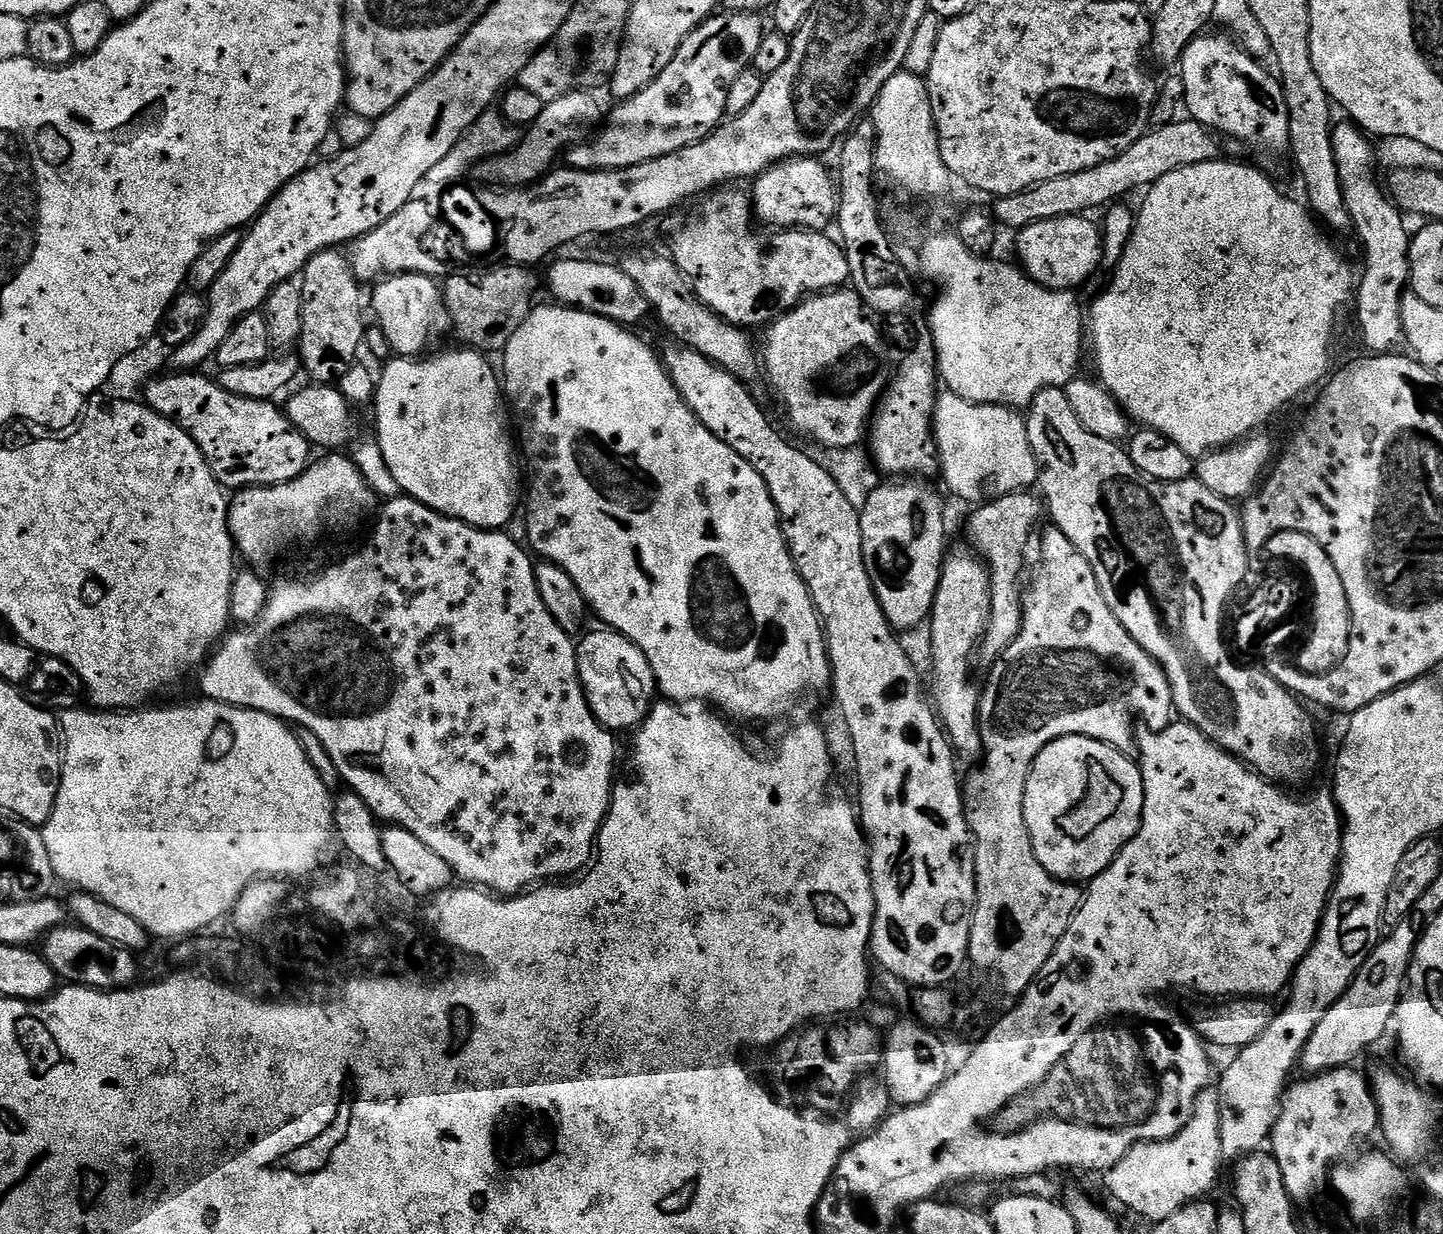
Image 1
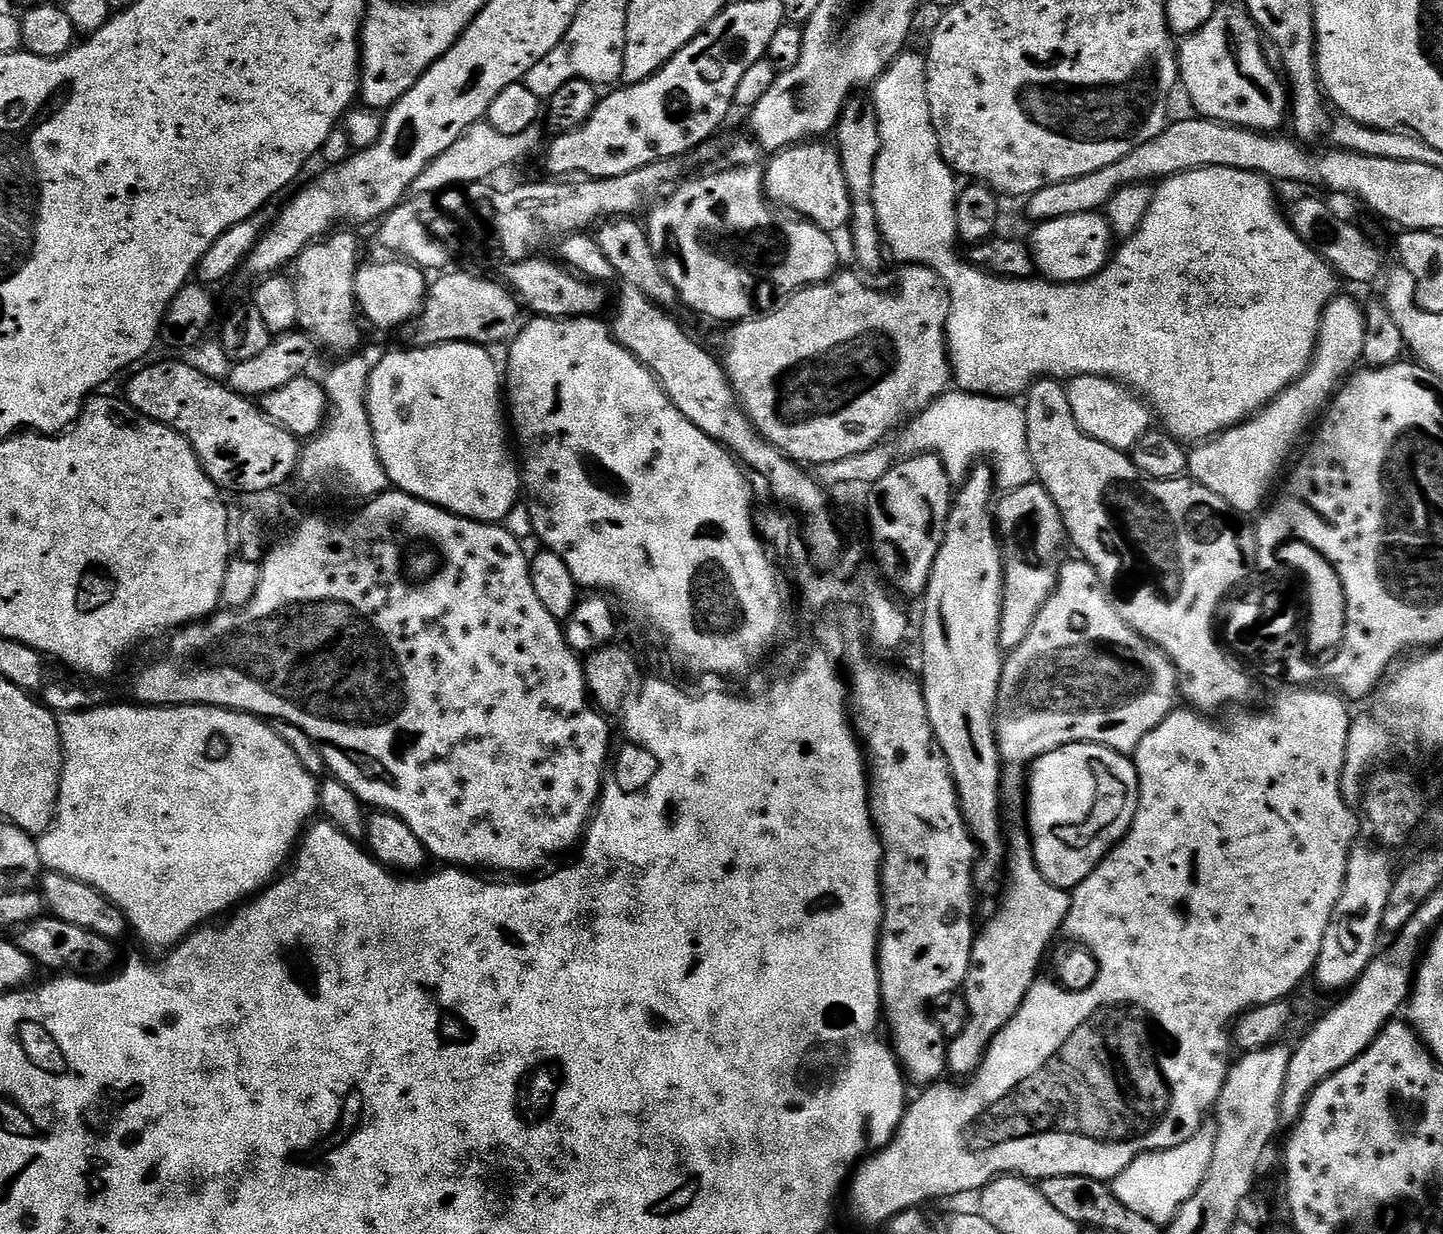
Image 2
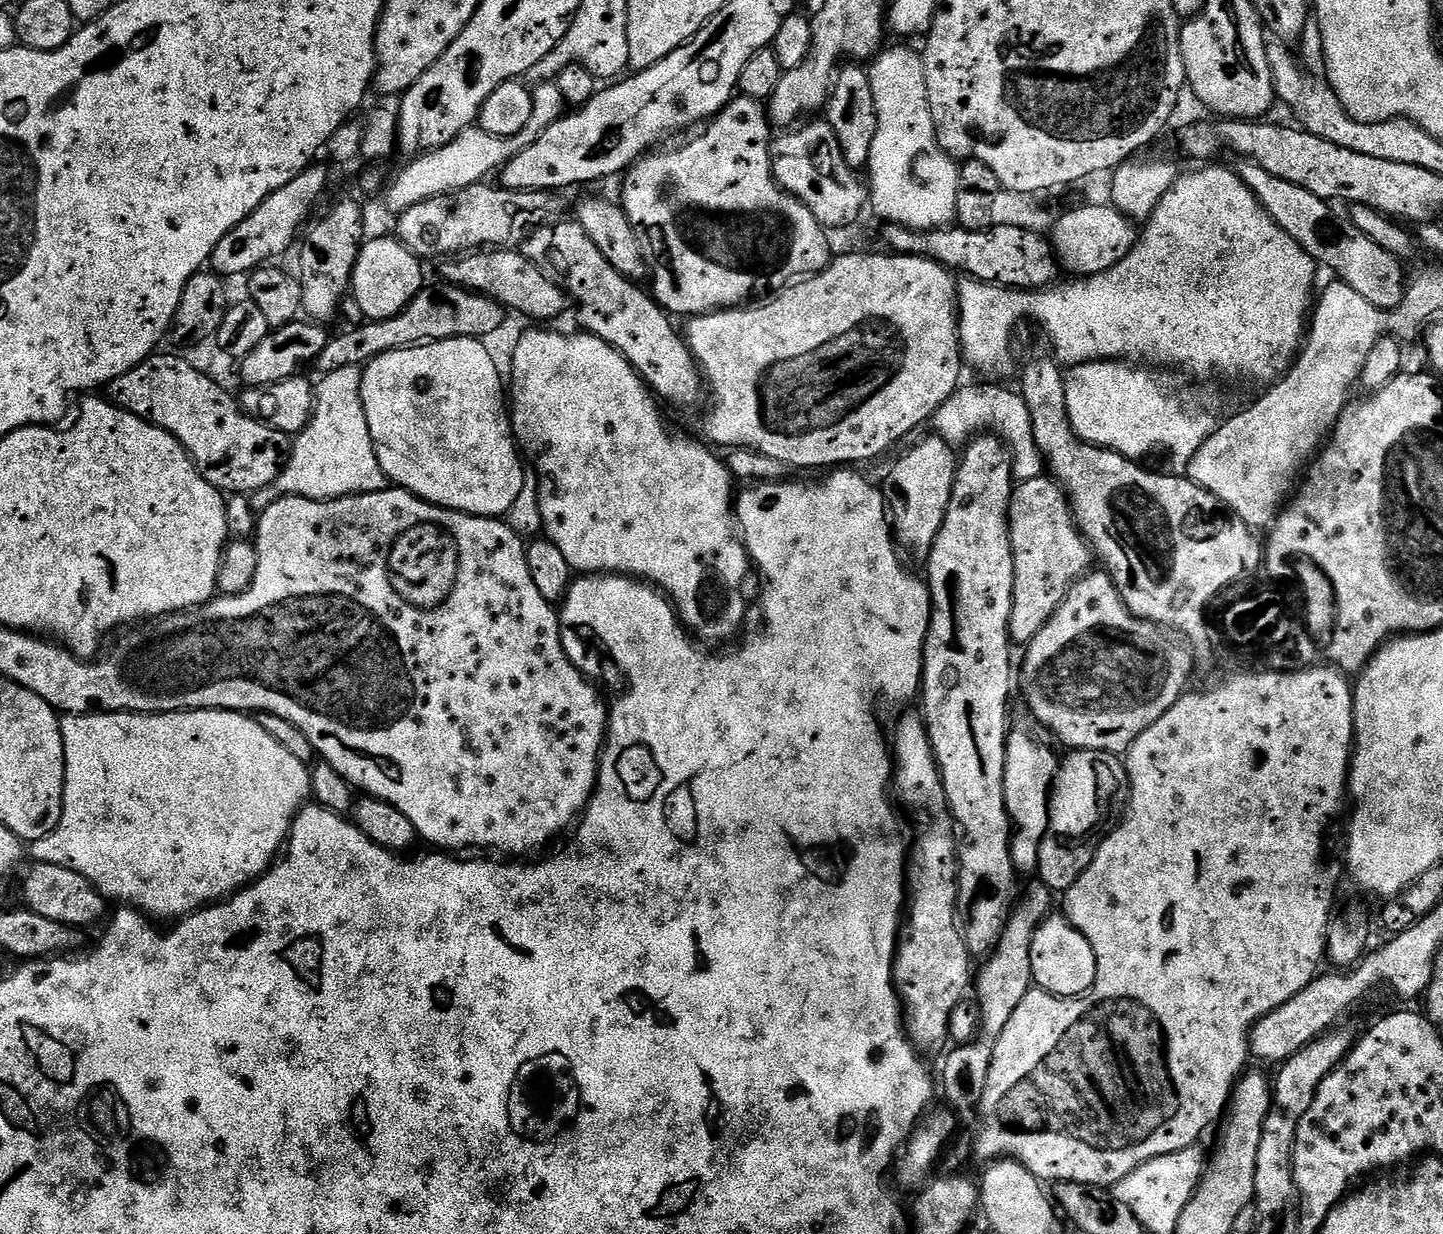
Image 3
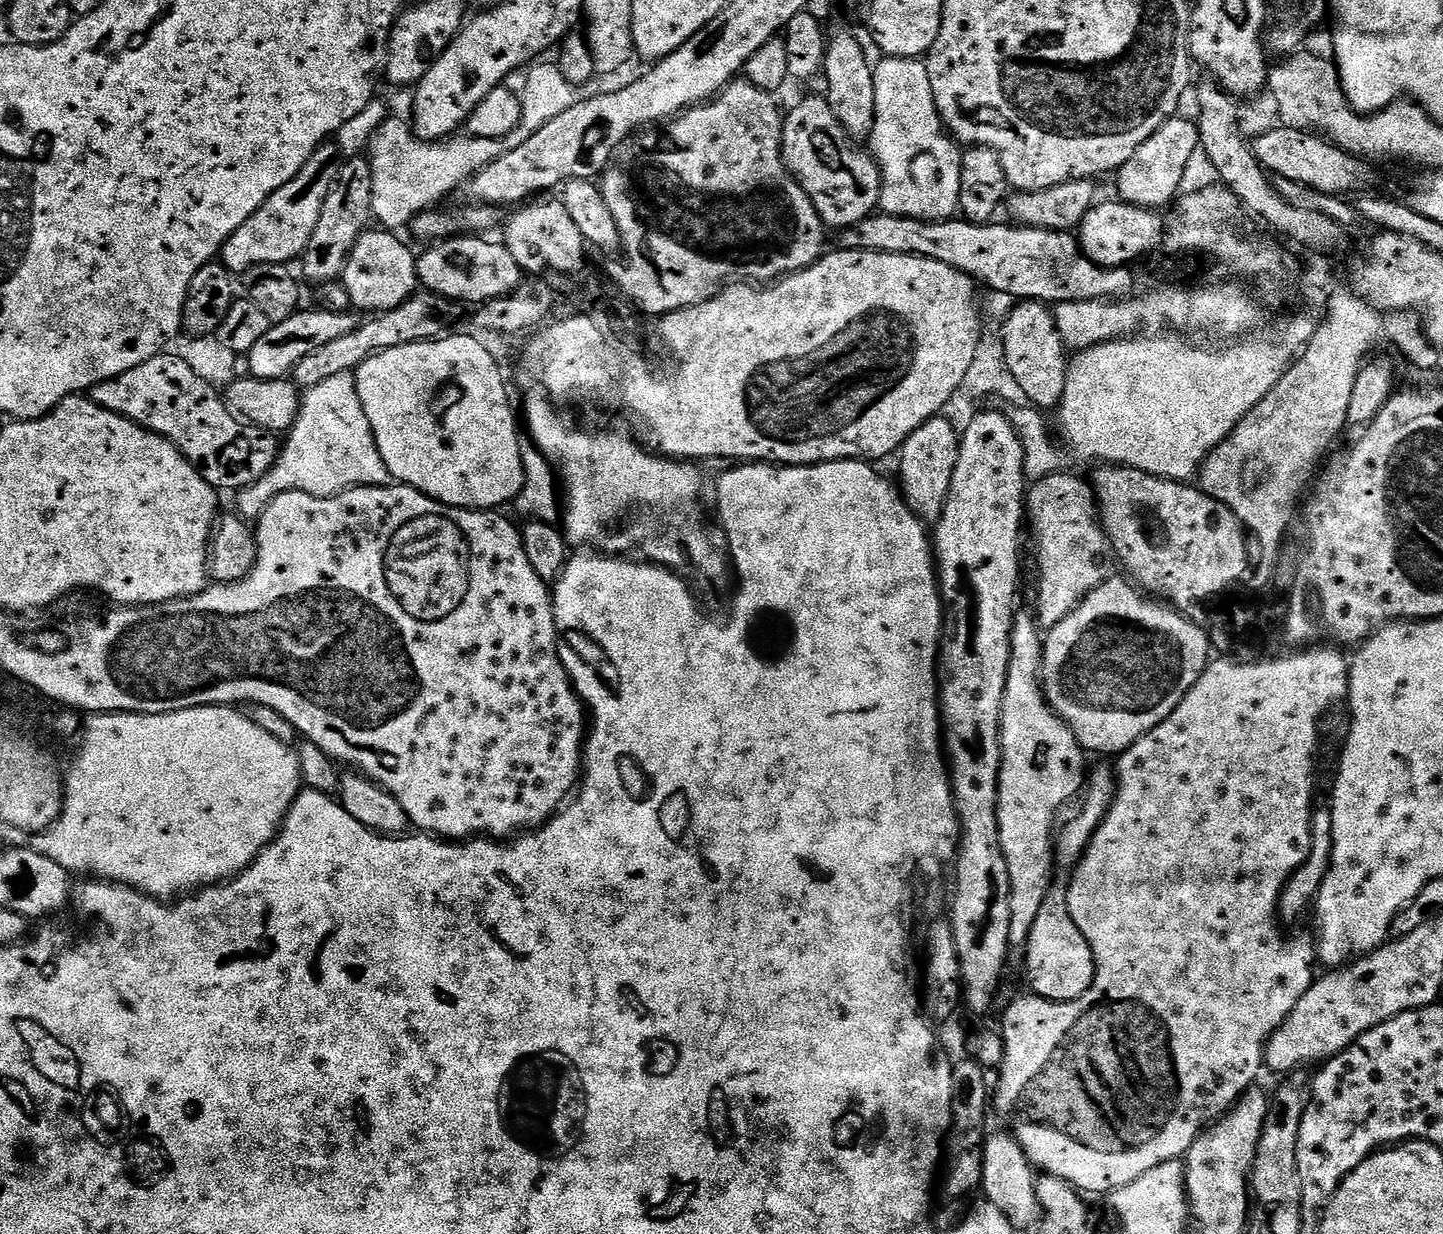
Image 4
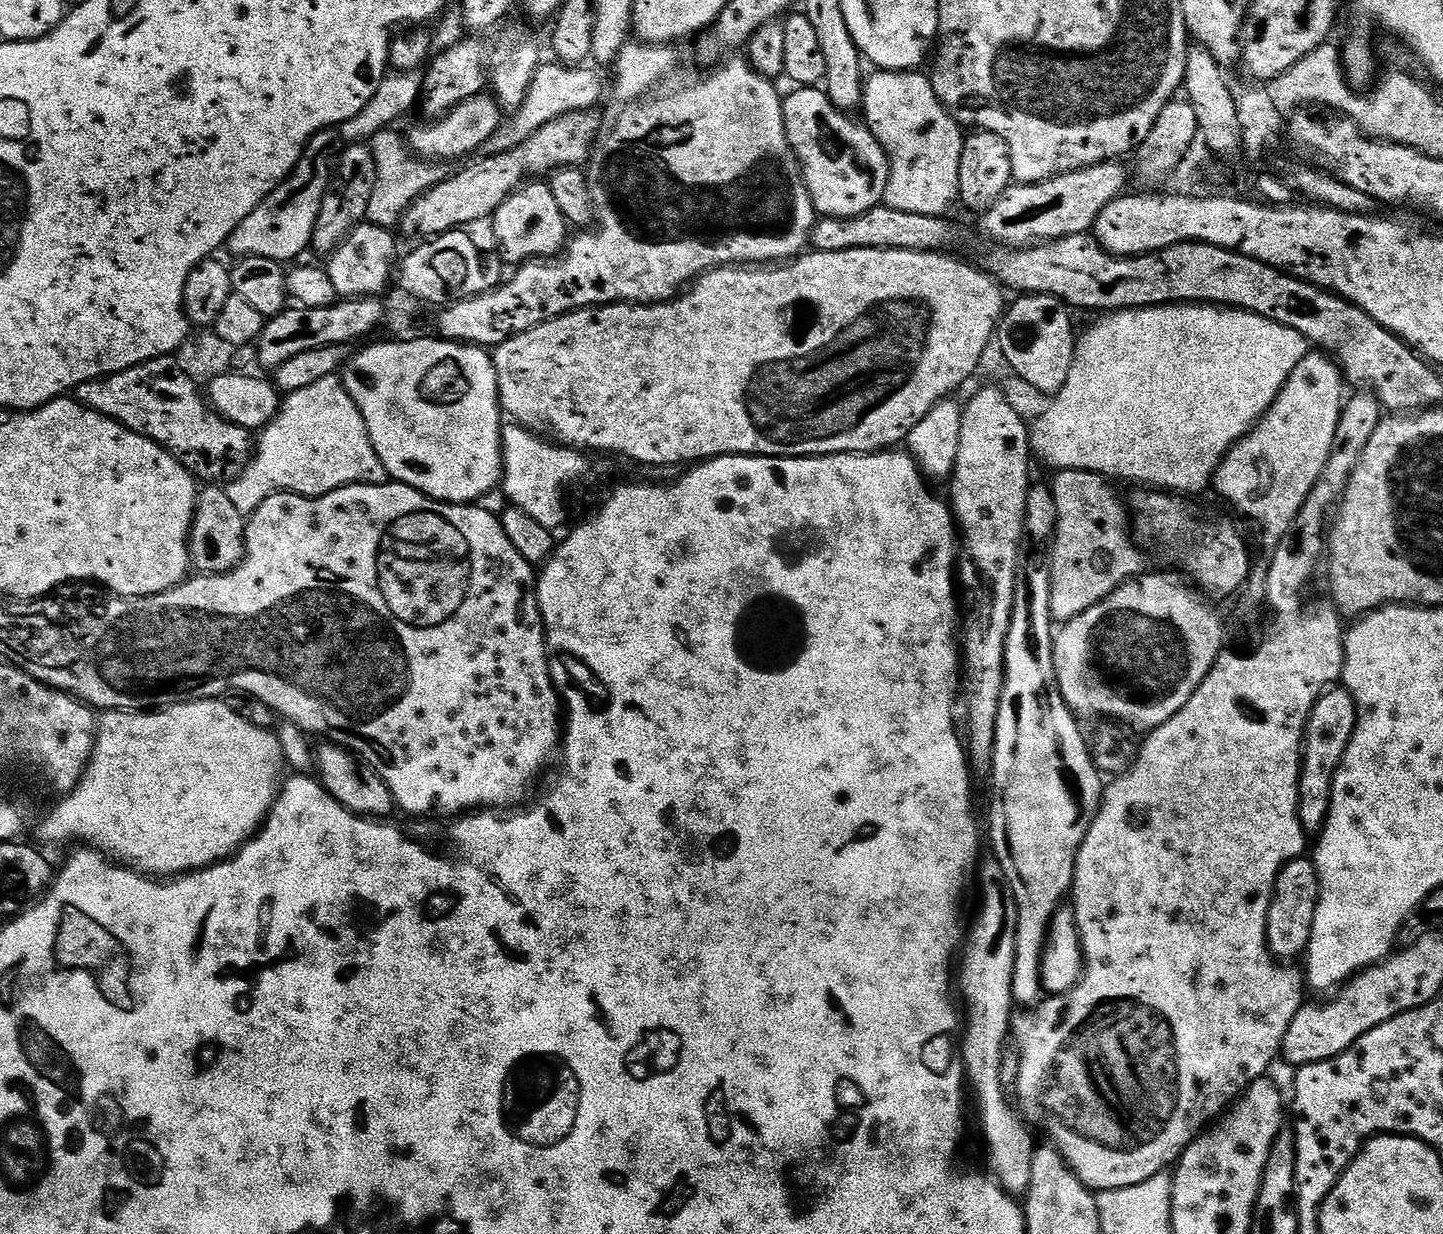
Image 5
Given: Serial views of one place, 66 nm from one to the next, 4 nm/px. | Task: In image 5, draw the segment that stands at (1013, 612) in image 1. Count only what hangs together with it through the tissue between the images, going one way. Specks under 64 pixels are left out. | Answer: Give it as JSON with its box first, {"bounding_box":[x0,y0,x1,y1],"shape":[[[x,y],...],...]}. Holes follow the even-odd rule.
{"bounding_box":[1050,468,1145,622],"shape":[[[1069,468],[1053,476],[1056,477],[1050,480],[1050,487],[1056,507],[1056,534],[1050,553],[1050,610],[1053,621],[1067,622],[1102,602],[1118,586],[1137,579],[1145,571],[1144,556],[1132,541],[1125,497],[1123,500],[1111,488],[1109,477]]]}

